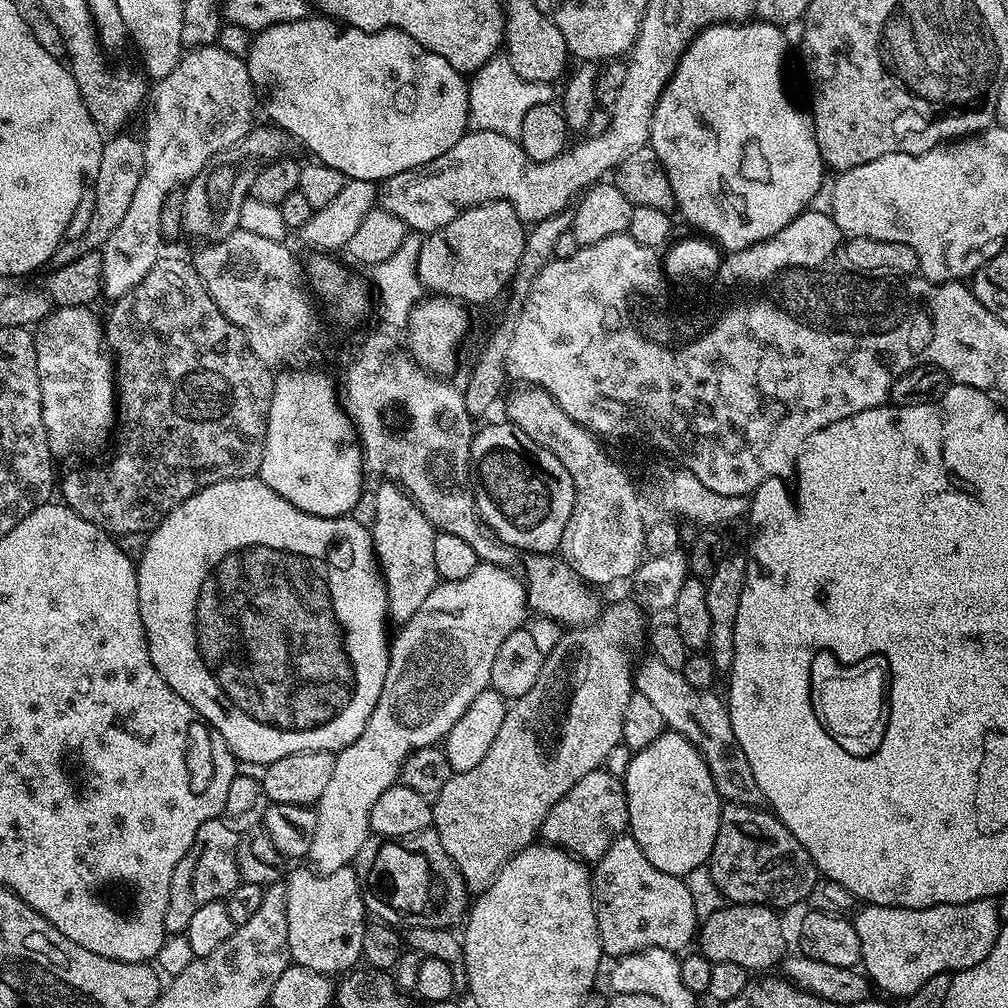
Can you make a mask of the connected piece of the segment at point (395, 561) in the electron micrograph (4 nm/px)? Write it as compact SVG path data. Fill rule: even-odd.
M381 483L381 488L375 489L378 502L378 514L370 526L372 550L376 553L378 571L384 581L384 589L388 591L388 615L397 625L403 626L407 620L412 620L416 611L426 602L426 598L436 588L438 577L434 566L433 538L434 525L424 517L424 511L411 500L398 484Z

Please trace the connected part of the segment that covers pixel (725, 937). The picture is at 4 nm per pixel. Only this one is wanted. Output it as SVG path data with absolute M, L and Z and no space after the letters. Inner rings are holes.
M734 904L720 908L714 914L703 917L698 928L698 951L711 964L738 962L738 966L749 970L776 968L784 960L788 940L775 911L764 904Z

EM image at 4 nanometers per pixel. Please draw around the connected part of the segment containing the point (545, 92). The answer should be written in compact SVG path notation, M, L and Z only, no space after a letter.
M497 54L471 75L468 88L468 128L471 131L490 130L504 137L519 139L523 119L528 110L538 104L549 104L555 97L551 83L532 83L514 73L505 55Z

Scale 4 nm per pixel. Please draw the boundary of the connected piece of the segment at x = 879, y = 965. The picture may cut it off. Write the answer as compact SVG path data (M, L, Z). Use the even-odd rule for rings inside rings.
M995 899L933 908L887 908L870 904L855 913L863 971L878 989L907 998L935 975L973 968L994 946L1002 921Z

